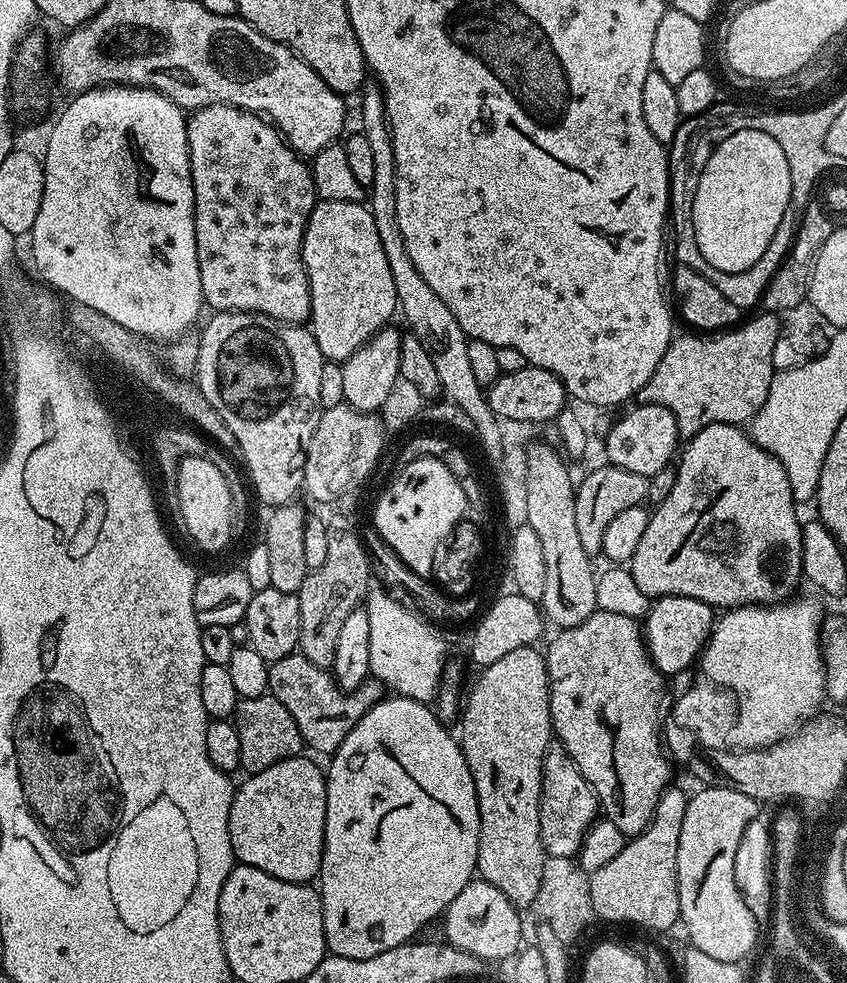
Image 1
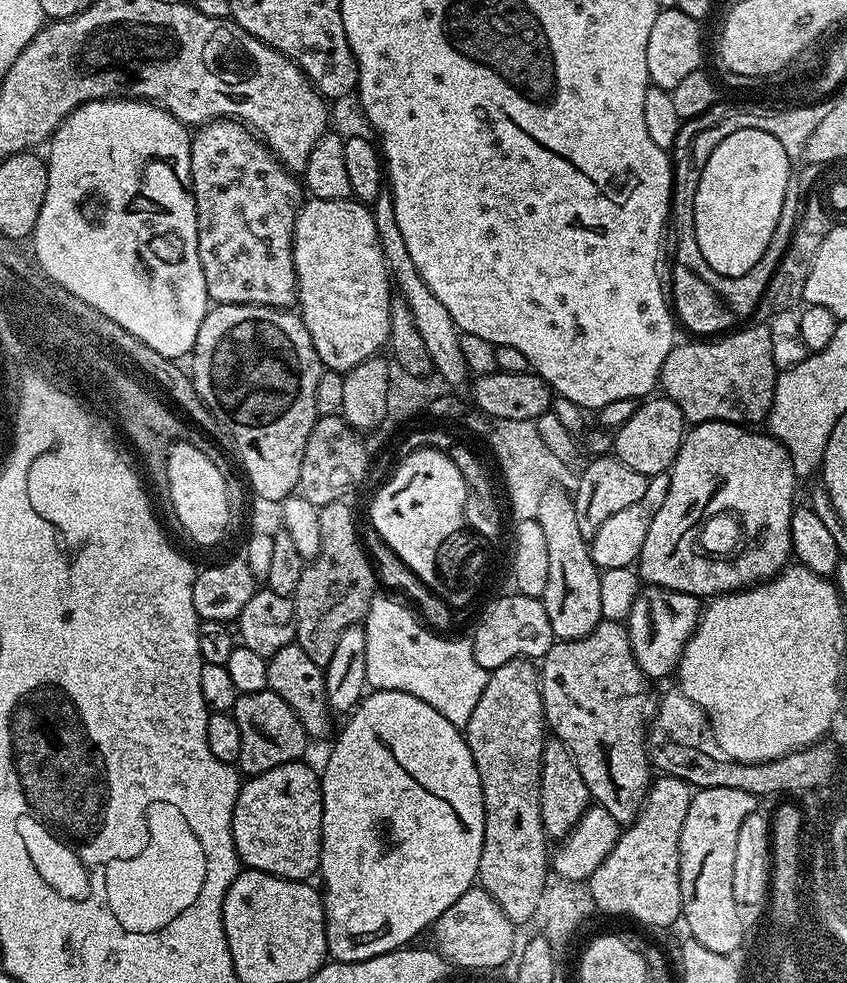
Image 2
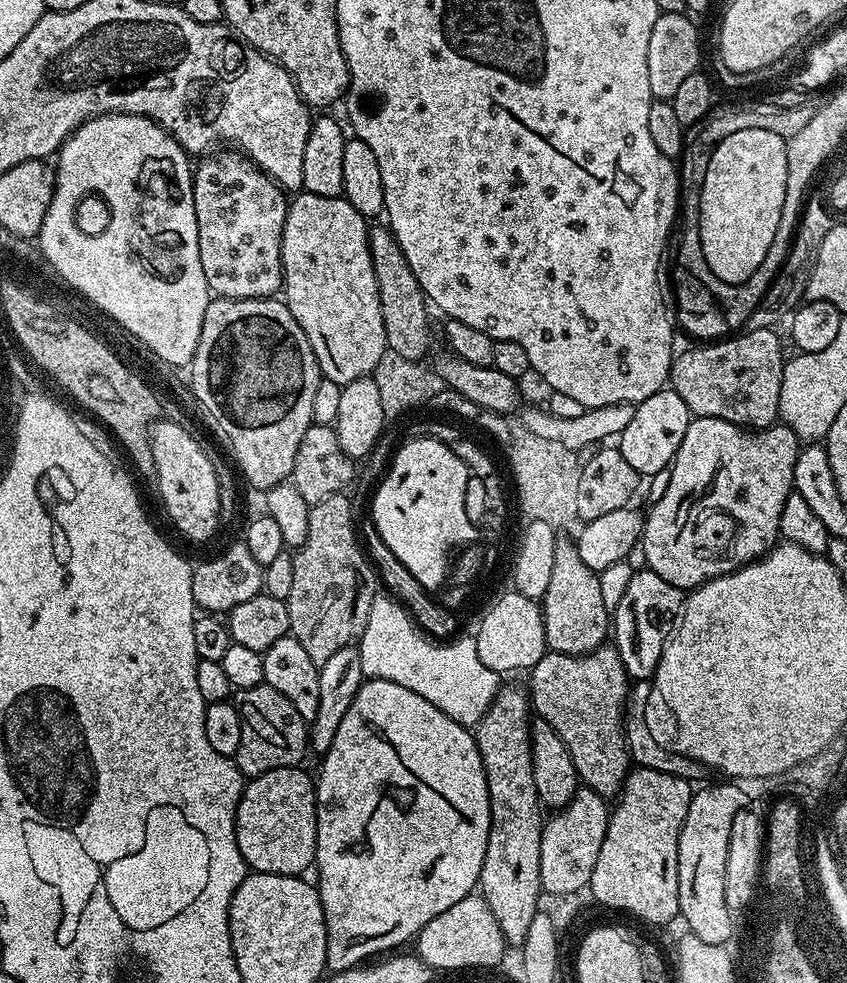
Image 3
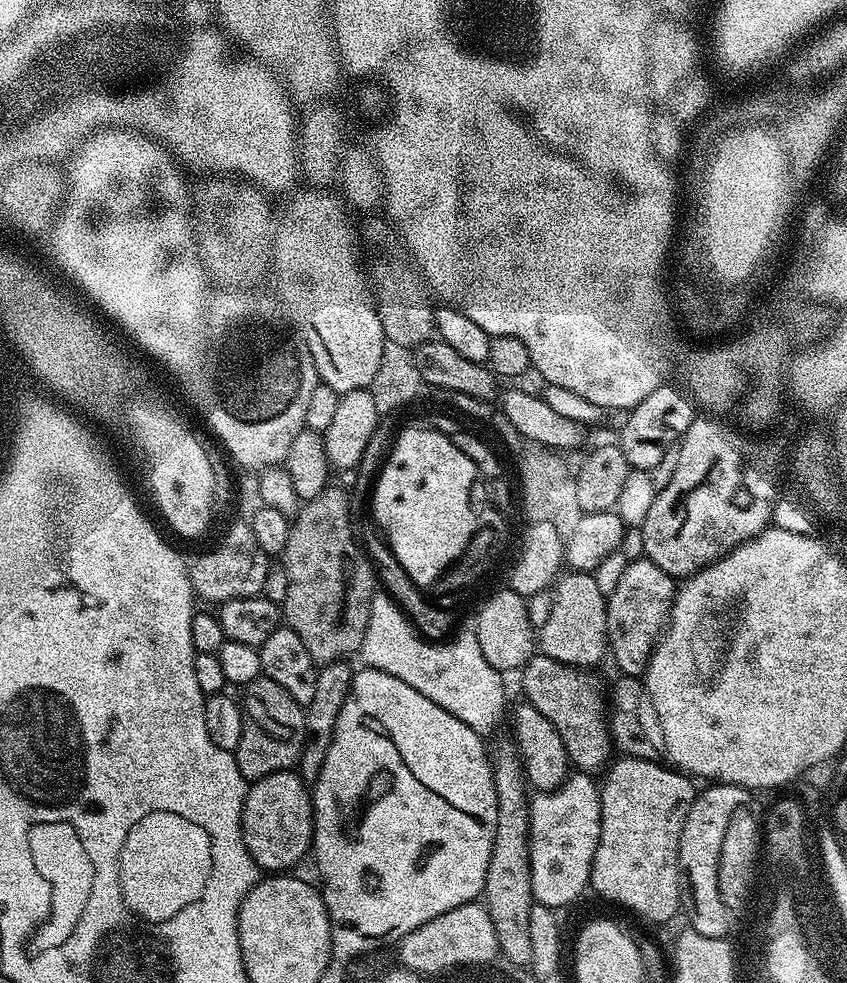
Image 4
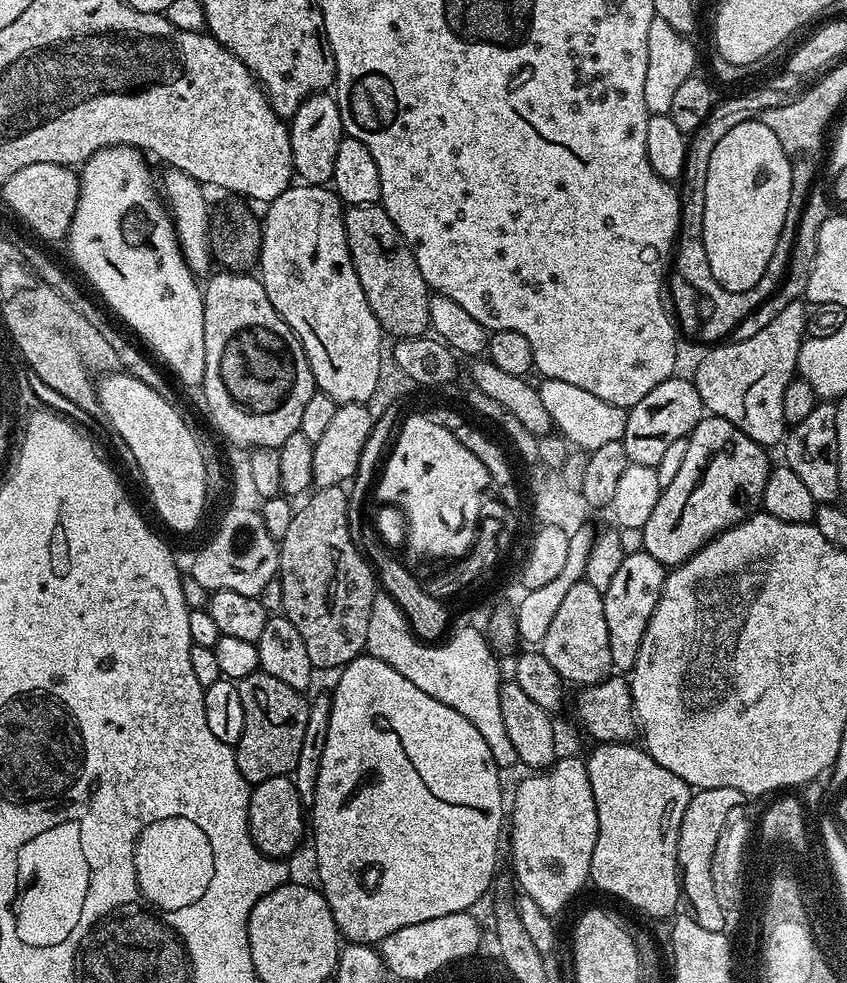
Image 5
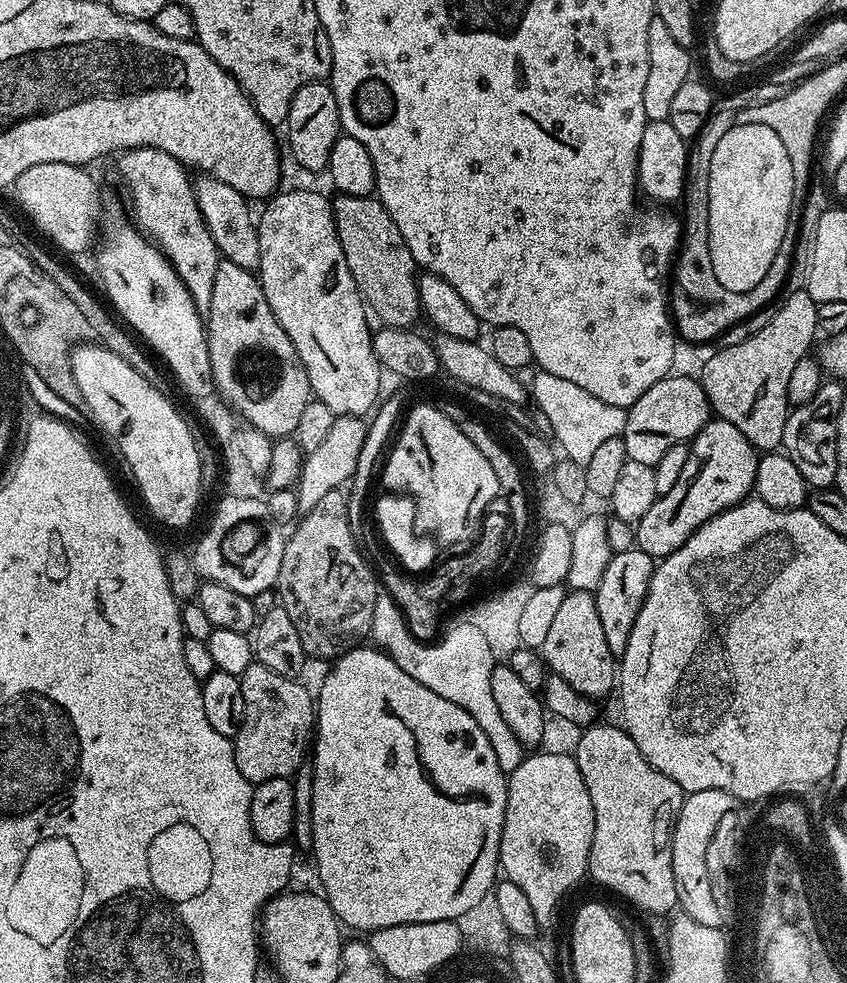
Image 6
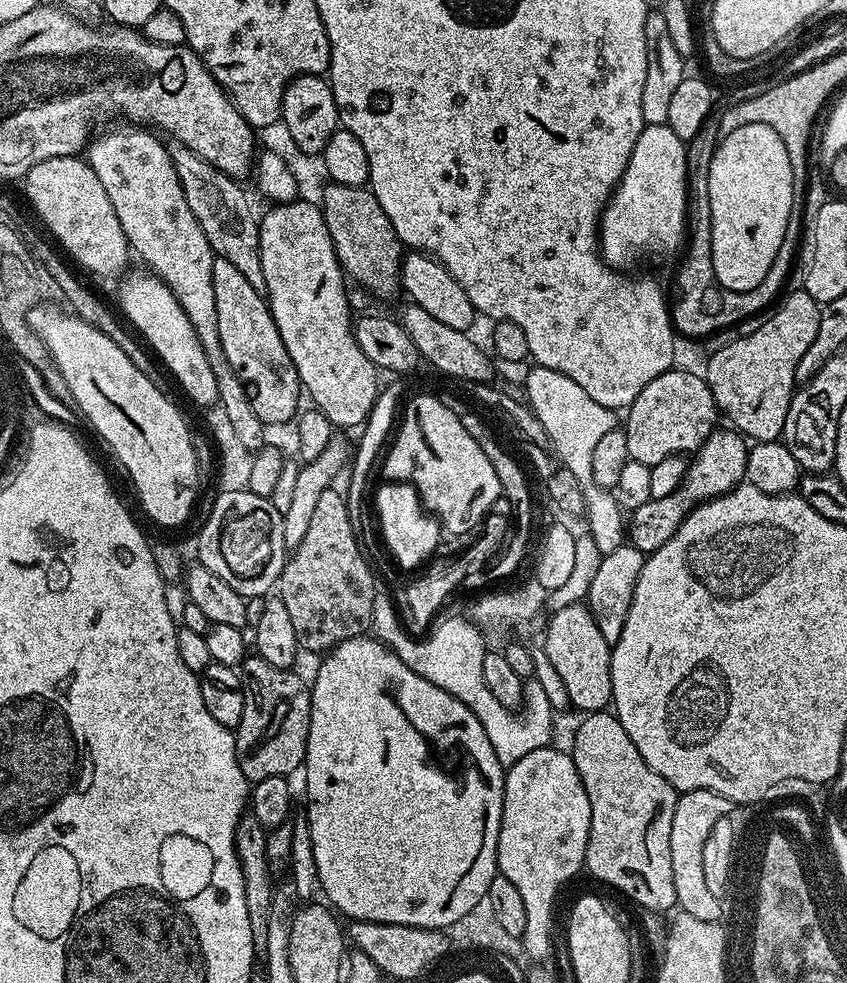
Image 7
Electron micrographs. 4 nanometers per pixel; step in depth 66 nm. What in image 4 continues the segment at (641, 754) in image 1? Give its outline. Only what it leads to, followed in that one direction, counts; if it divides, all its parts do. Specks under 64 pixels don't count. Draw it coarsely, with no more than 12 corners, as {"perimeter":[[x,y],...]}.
{"perimeter":[[535,654],[523,699],[554,722],[571,767],[599,773],[614,752],[606,684]]}

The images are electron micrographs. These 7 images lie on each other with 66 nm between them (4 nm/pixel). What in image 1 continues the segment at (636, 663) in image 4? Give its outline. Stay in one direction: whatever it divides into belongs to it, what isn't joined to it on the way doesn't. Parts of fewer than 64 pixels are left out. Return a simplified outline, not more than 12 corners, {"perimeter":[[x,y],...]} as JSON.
{"perimeter":[[662,596],[642,620],[658,671],[695,665],[714,631],[698,598]]}

